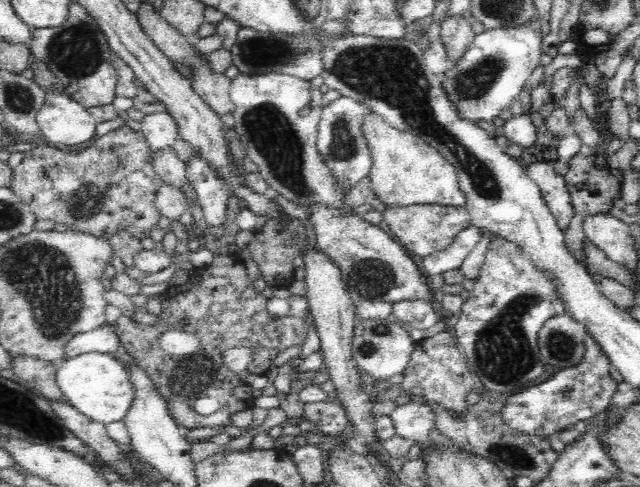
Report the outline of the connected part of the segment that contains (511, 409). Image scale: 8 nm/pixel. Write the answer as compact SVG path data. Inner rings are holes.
M587 334L585 353L582 360L570 368L560 369L546 381L508 395L502 410L504 422L526 435L536 435L548 439L570 430L576 422L596 417L613 405L618 382L610 373L610 361L598 349L598 345Z

